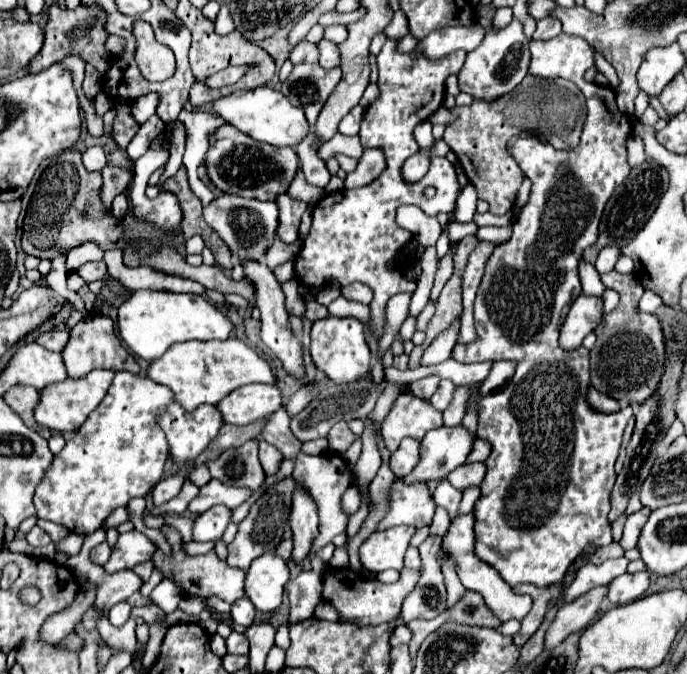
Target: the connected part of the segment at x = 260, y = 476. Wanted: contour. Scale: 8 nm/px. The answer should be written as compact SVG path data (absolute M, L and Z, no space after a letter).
M255 443L229 449L219 459L209 461L207 465L211 477L219 479L225 485L247 487L251 491L257 491L265 481L265 471L261 469Z

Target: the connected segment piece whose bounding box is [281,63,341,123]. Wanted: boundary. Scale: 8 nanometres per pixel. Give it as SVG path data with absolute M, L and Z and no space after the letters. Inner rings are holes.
M319 63L313 65L295 65L291 75L281 83L281 93L293 103L303 107L309 123L317 121L321 107L327 97L341 81L341 71L325 71Z

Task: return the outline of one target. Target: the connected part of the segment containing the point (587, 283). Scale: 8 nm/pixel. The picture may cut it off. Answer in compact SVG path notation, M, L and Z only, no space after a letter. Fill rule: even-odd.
M581 261L579 263L579 277L581 277L581 285L583 285L583 293L589 293L589 295L603 295L605 291L605 285L601 283L599 279L599 273L597 269L587 263L587 261Z

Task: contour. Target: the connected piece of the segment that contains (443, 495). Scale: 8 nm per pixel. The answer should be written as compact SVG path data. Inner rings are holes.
M447 479L439 481L435 485L435 491L433 491L433 501L441 507L445 507L451 515L451 519L457 517L457 507L461 503L461 491L457 491Z

